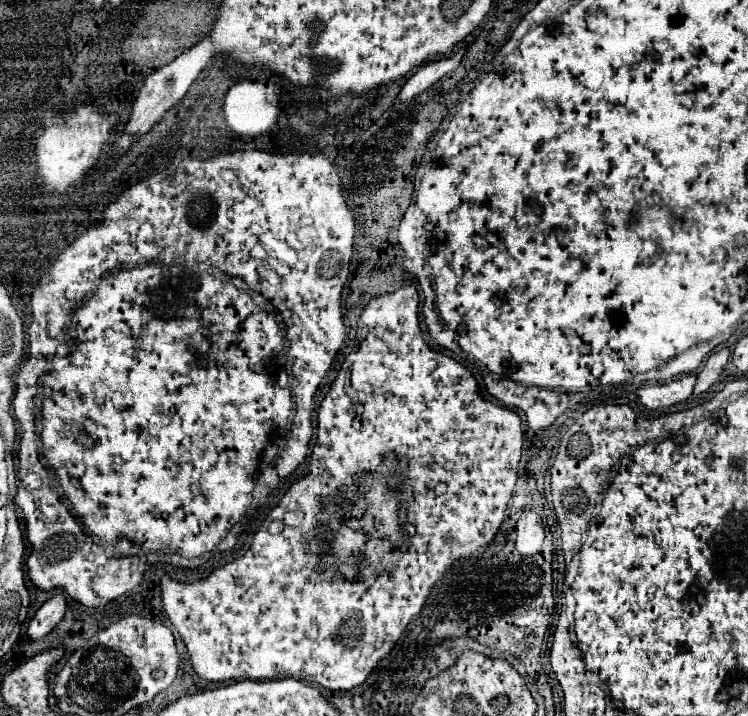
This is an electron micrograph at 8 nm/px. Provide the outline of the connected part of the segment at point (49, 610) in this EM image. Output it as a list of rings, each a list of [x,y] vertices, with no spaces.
[[[57,590],[53,594],[51,600],[47,600],[35,614],[35,618],[29,622],[29,638],[31,640],[37,640],[37,638],[43,638],[45,634],[49,634],[59,622],[61,618],[65,616],[65,610],[67,610],[67,600],[63,596],[61,590]]]

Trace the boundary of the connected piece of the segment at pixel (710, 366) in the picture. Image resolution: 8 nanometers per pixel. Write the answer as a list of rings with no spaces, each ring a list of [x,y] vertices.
[[[721,348],[721,350],[717,350],[715,354],[709,356],[709,360],[707,360],[705,366],[703,366],[703,370],[697,374],[695,394],[701,394],[701,392],[709,390],[709,388],[717,382],[717,378],[721,376],[725,364],[729,362],[729,356],[731,356],[729,348]]]

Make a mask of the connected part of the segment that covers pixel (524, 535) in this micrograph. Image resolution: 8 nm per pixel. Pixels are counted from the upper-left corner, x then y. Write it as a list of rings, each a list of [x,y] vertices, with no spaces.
[[[523,512],[517,526],[515,526],[515,548],[521,556],[533,556],[539,552],[543,544],[543,522],[535,512]]]

